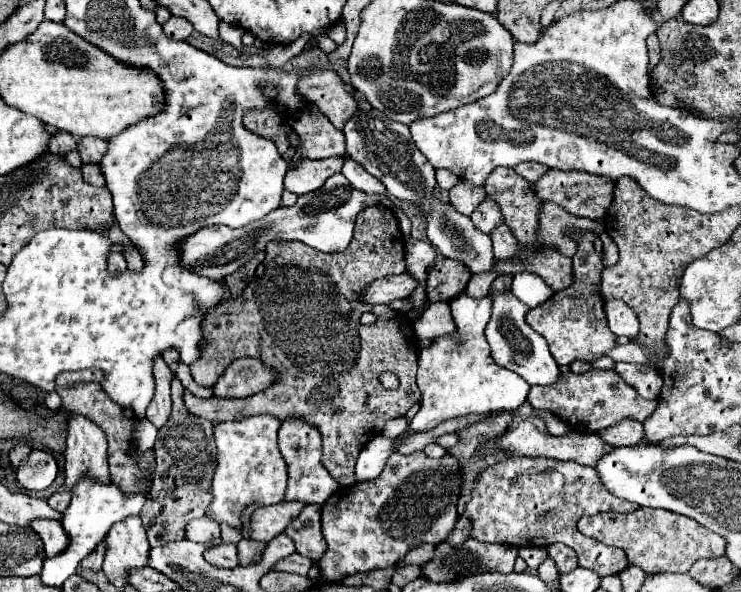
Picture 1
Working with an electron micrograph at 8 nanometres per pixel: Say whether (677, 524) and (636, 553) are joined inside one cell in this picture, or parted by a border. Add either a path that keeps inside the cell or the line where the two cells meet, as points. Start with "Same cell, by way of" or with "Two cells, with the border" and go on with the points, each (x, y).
Same cell, by way of (645, 534)

